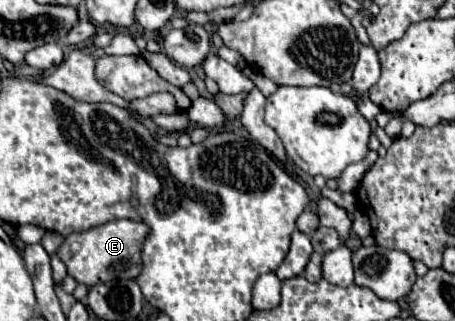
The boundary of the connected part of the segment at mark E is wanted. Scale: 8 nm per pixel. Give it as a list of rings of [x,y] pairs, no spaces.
[[[113,220],[95,228],[89,228],[87,232],[75,232],[65,238],[61,244],[59,258],[67,266],[67,274],[71,274],[77,282],[83,282],[87,286],[123,278],[133,280],[141,274],[143,260],[141,260],[141,246],[149,234],[149,226],[145,222],[137,220]]]

